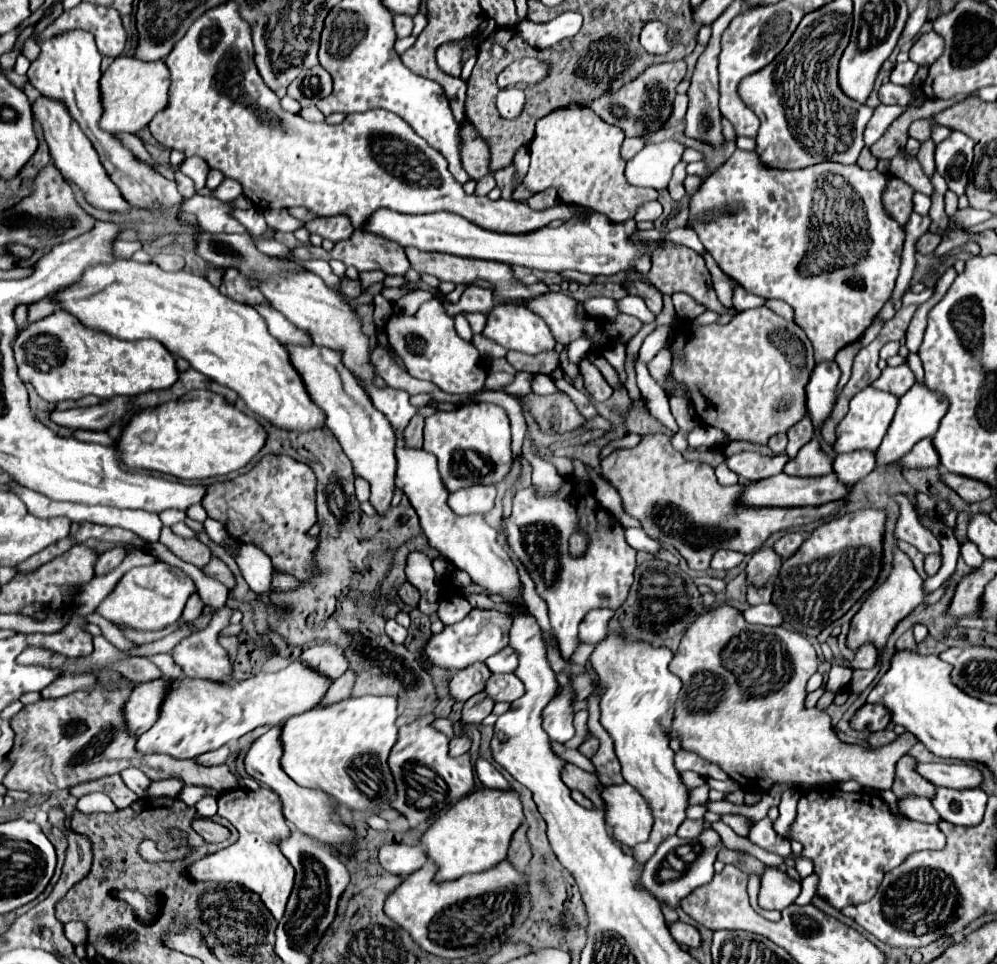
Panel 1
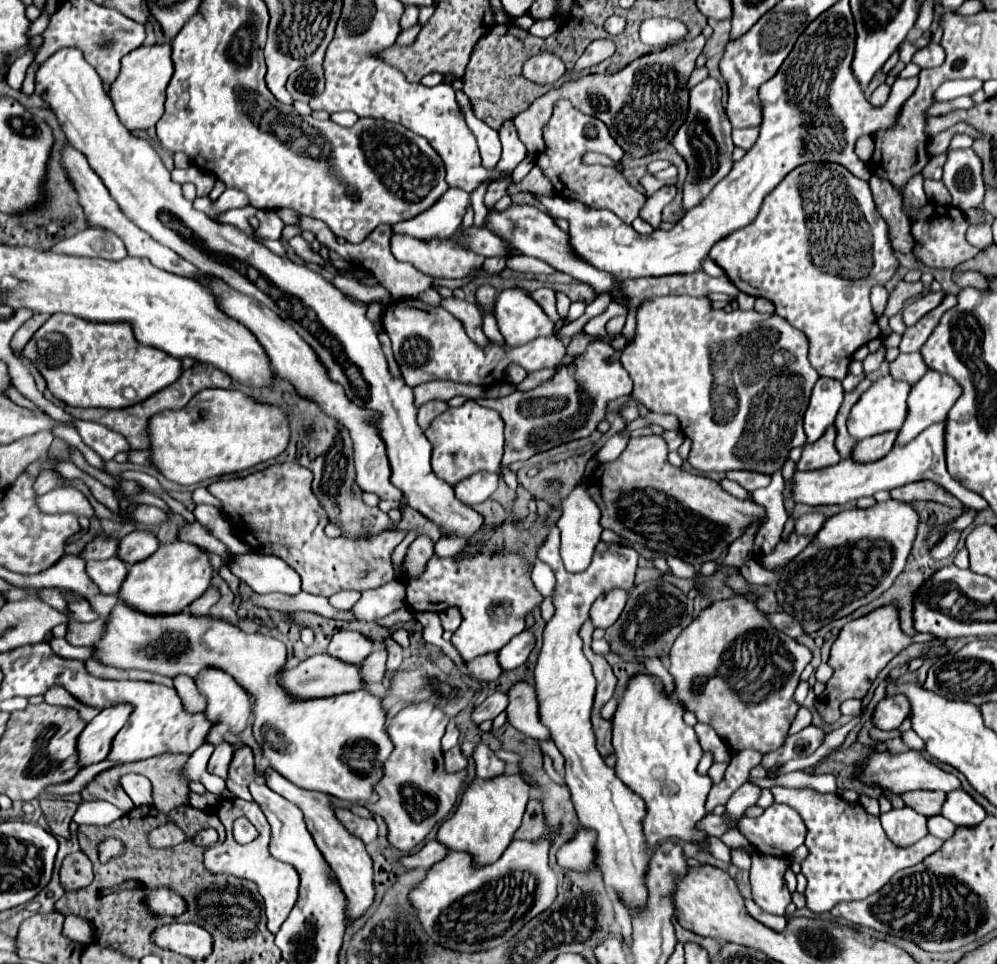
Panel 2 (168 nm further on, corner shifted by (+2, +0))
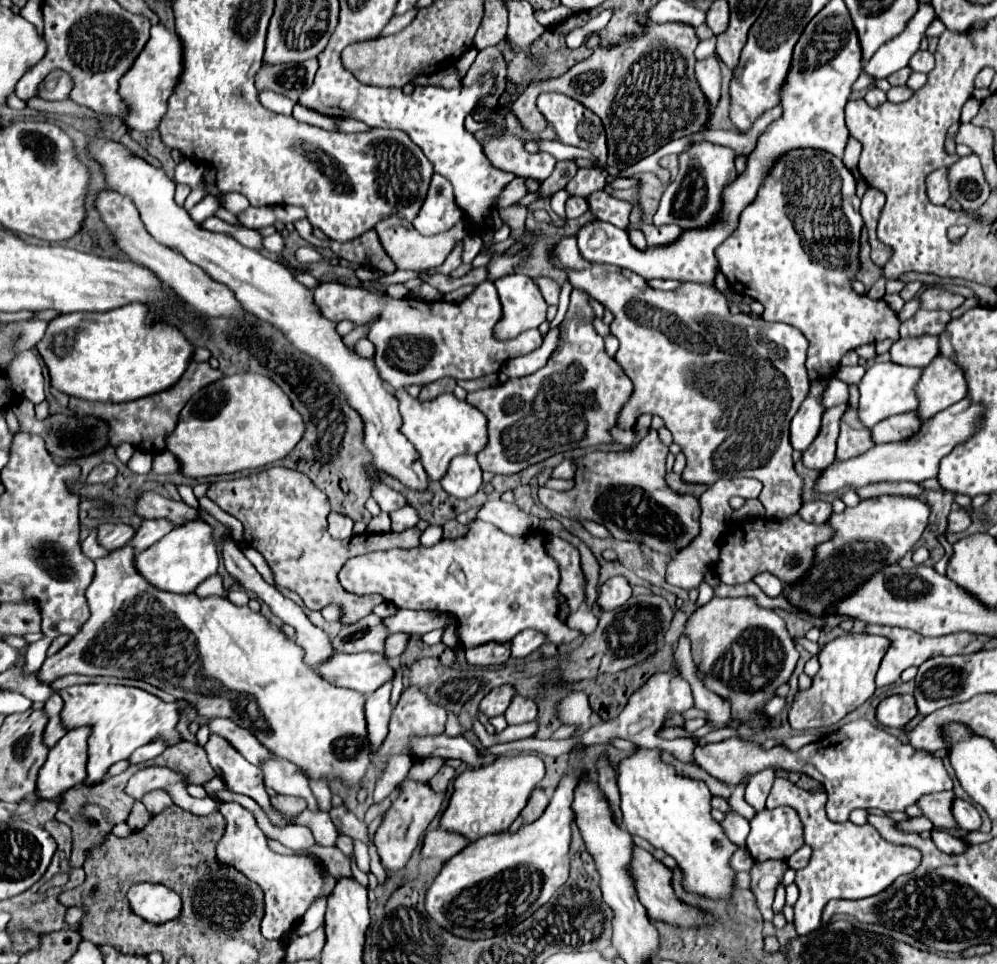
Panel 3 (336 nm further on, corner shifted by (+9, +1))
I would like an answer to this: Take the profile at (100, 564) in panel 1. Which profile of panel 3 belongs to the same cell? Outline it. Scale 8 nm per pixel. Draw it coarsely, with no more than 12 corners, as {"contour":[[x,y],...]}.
{"contour":[[144,519],[128,543],[136,553],[152,547],[174,525]]}

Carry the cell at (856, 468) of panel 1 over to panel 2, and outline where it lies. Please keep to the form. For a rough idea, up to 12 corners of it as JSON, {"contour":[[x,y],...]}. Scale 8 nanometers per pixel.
{"contour":[[899,430],[861,440],[853,460],[873,462],[895,444]]}

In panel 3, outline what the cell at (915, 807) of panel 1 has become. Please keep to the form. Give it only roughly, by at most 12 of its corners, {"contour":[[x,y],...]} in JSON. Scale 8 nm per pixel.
{"contour":[[942,829],[932,841],[944,853],[962,853],[964,843]]}

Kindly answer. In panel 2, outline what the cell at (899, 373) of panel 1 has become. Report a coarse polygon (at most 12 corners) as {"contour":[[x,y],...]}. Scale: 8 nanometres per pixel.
{"contour":[[921,352],[899,354],[891,376],[919,382],[929,370]]}

